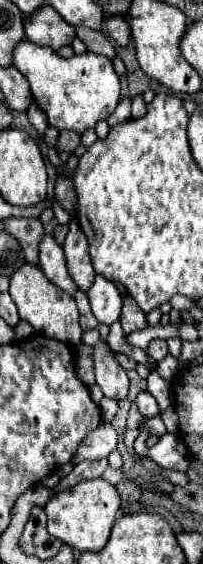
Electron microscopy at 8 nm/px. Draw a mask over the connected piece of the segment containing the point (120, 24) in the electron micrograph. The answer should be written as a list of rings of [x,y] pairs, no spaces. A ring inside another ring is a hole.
[[[112,16],[112,18],[104,18],[102,22],[102,30],[112,36],[116,42],[126,44],[130,38],[130,28],[126,24],[126,20],[122,16]]]

